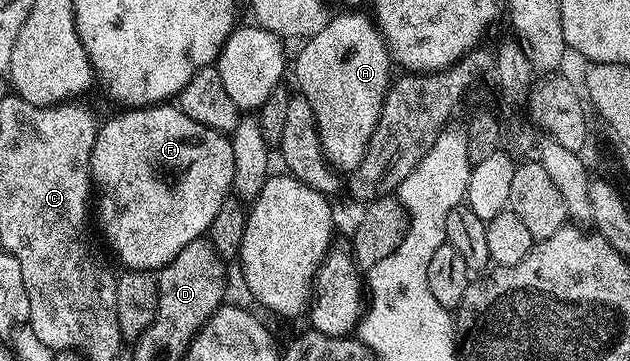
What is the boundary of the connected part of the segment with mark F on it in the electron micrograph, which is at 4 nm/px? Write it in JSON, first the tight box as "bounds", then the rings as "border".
{"bounds":[90,103,234,271],"border":[[[170,103],[161,105],[151,105],[149,107],[130,107],[126,113],[118,113],[111,121],[103,120],[98,126],[96,143],[92,149],[92,163],[90,164],[90,175],[93,188],[102,198],[97,198],[96,213],[102,216],[102,233],[106,236],[105,244],[114,248],[114,253],[123,261],[126,269],[149,269],[151,271],[161,271],[188,243],[199,240],[209,230],[212,219],[216,219],[216,211],[231,196],[234,188],[234,160],[232,159],[232,143],[229,136],[224,133],[217,133],[215,129],[204,127],[196,123],[196,119],[188,119],[181,109]]]}

